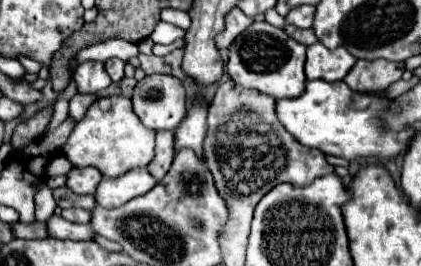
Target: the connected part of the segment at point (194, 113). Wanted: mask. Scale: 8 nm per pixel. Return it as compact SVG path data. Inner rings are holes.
M204 99L194 101L186 119L174 131L174 145L176 145L174 151L192 149L198 157L204 159L202 143L206 139L206 129L208 129L206 117L208 117L208 103Z

